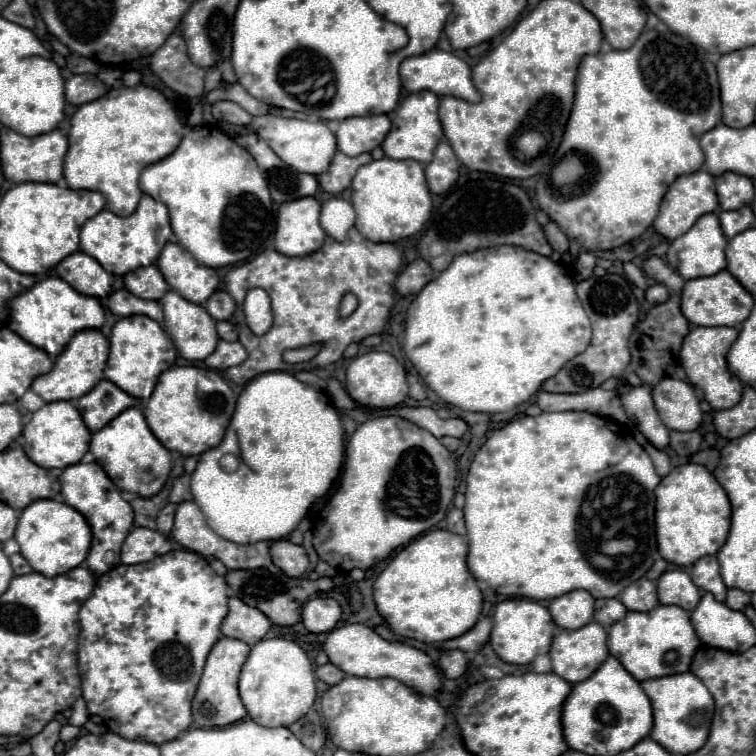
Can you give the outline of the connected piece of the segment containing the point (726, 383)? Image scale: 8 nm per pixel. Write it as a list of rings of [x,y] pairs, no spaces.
[[[719,326],[719,328],[693,328],[687,338],[683,340],[681,348],[681,366],[693,386],[699,386],[705,394],[705,400],[711,404],[713,410],[729,410],[737,406],[741,400],[743,384],[737,376],[733,376],[727,368],[727,352],[731,344],[737,340],[737,328]]]

